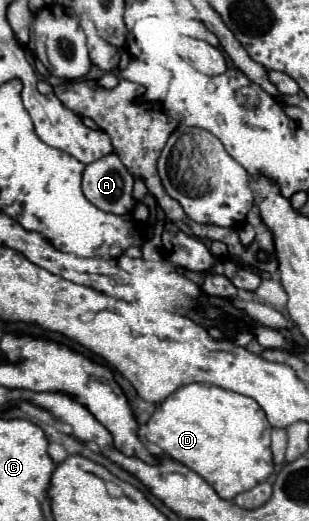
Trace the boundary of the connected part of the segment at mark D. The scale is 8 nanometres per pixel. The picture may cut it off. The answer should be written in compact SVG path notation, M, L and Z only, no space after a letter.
M186 384L158 404L150 416L146 438L172 460L200 474L224 500L254 488L274 472L270 450L272 426L254 398L212 384Z

